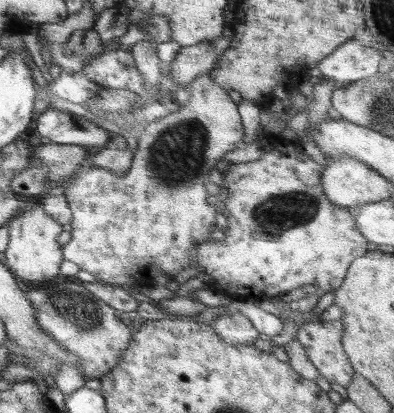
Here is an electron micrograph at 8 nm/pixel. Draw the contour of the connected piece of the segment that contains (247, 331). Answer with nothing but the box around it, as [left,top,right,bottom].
[211,313,259,345]

